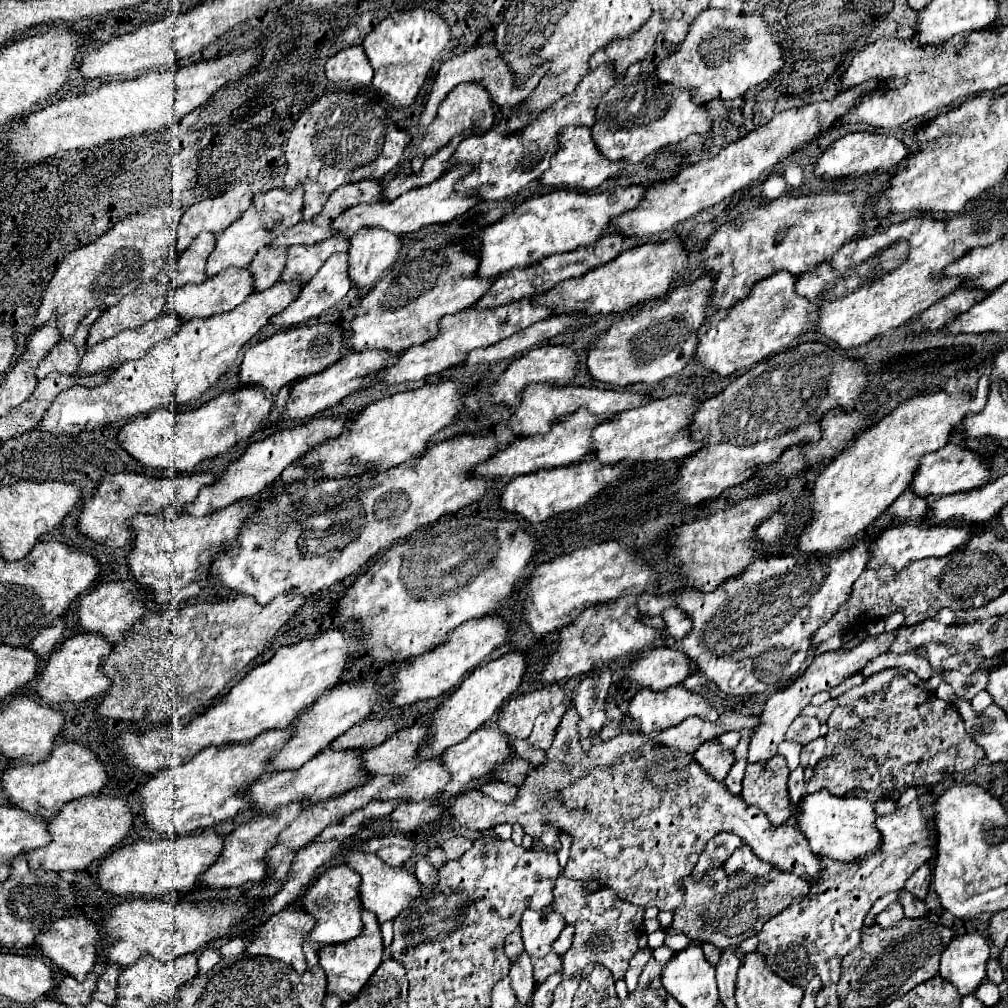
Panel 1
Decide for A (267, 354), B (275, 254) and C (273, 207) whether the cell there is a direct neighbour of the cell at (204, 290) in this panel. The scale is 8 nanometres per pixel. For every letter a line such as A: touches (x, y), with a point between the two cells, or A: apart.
A: apart
B: touches (253, 278)
C: touches (227, 268)

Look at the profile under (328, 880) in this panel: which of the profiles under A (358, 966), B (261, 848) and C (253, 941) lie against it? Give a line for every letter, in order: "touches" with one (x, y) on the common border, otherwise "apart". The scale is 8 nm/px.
A: touches (348, 939)
B: apart
C: touches (313, 919)

